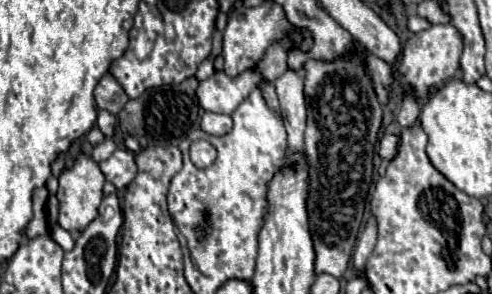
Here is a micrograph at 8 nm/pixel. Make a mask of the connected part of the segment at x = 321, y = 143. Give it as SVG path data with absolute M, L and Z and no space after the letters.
M353 54L351 58L341 58L335 62L305 62L305 100L307 100L307 130L305 130L305 154L311 172L311 192L307 200L309 210L309 226L315 246L315 270L317 274L325 272L335 278L341 278L349 266L351 252L355 246L355 238L365 212L365 194L369 190L371 174L373 174L373 154L377 132L381 126L381 104L373 94L373 86L365 68L361 66L361 58Z

